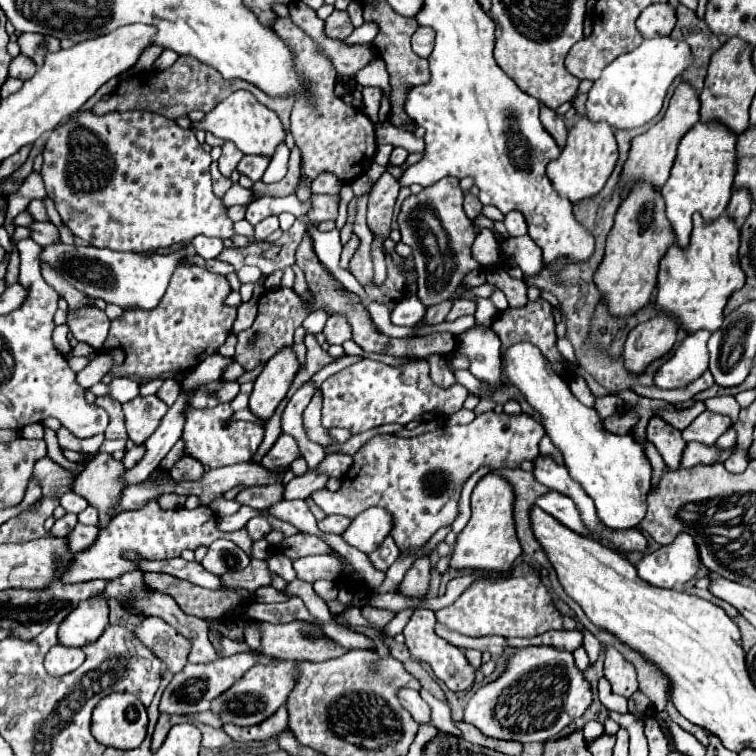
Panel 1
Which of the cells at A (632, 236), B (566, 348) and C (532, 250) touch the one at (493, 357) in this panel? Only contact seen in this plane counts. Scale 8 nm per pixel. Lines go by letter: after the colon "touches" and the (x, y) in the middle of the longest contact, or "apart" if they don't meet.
A: apart
B: apart
C: apart

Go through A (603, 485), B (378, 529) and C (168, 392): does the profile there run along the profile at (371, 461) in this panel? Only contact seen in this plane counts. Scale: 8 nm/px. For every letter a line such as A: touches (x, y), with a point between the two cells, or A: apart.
A: touches (542, 428)
B: touches (382, 508)
C: apart

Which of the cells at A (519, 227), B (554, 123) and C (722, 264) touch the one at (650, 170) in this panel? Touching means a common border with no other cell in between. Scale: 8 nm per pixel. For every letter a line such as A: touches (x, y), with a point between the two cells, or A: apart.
A: apart
B: apart
C: apart

